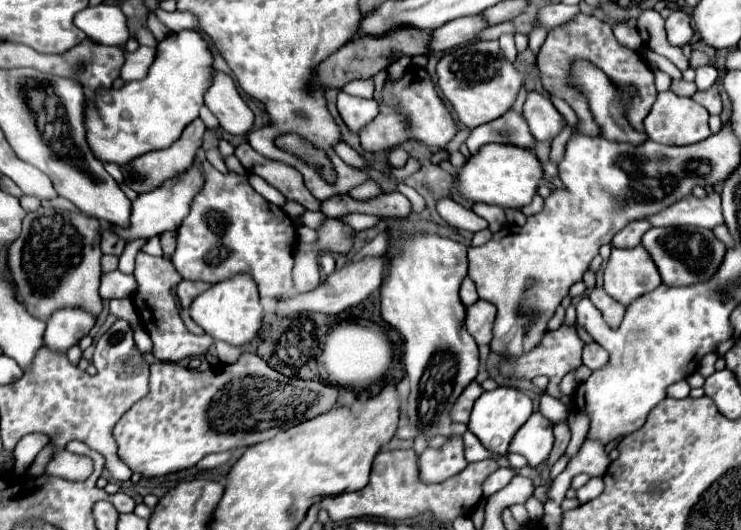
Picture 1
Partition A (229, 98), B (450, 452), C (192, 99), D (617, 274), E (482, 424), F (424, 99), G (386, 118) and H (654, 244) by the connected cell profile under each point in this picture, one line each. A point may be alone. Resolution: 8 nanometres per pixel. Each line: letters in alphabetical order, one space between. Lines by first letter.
A
B
C
D
E
F G
H

